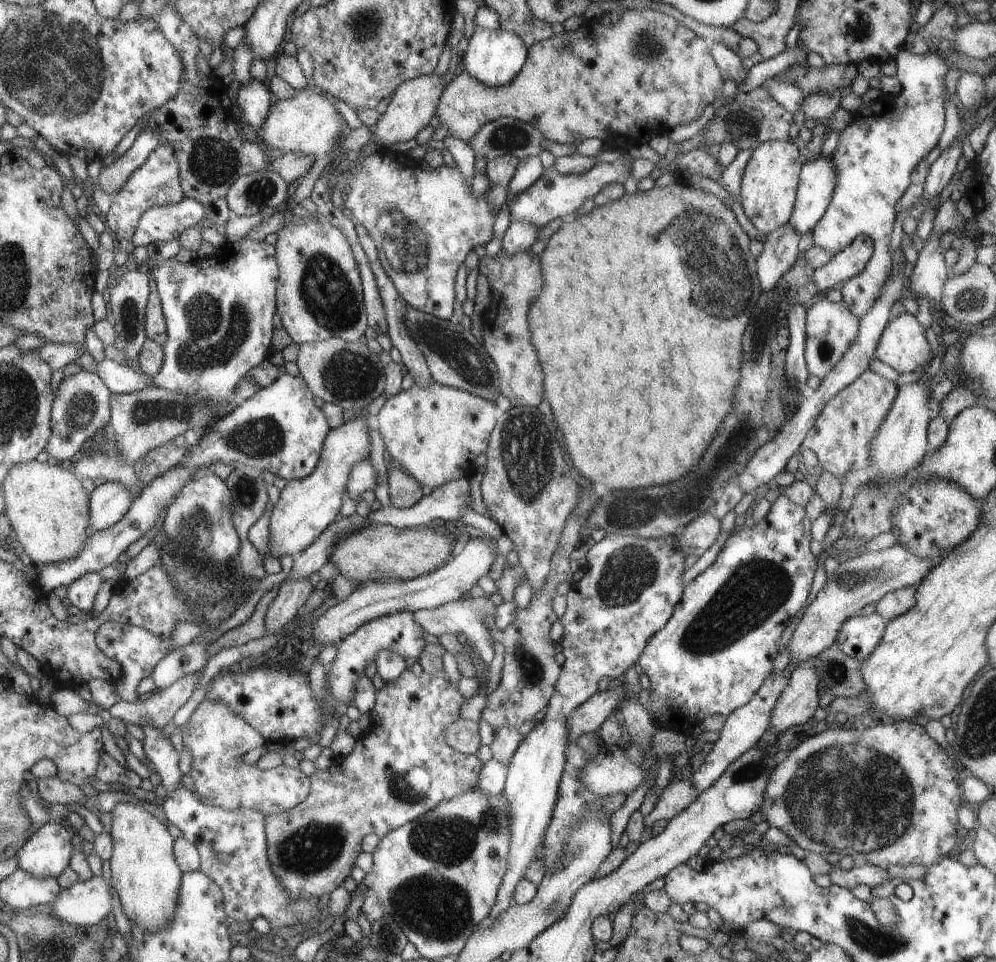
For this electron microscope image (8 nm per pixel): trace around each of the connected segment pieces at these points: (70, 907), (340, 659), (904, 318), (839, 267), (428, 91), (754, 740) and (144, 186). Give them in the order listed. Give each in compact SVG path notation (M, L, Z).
M94 875L90 880L78 881L69 889L63 890L58 900L52 905L53 913L70 924L78 926L100 925L106 919L112 919L112 910L114 910L112 887L114 887L112 881L103 875Z
M402 611L378 617L362 626L359 626L351 635L345 636L339 642L339 648L335 660L329 664L326 685L336 705L339 702L350 703L353 699L353 684L357 681L358 673L365 670L367 664L375 661L380 651L390 649L401 654L405 659L409 656L419 658L424 656L424 647L427 642L424 640L423 628L414 620L413 613Z
M902 311L885 326L875 356L901 375L924 368L932 358L932 350L920 322Z
M859 234L846 249L837 252L824 266L813 272L813 281L823 294L845 283L864 270L875 249L872 238Z
M432 72L408 79L394 90L386 111L380 115L378 122L371 129L372 134L384 146L384 150L388 151L390 146L398 144L398 142L412 140L430 123L430 120L437 114L439 100L445 89L445 84L446 81L444 81L442 76Z
M780 673L771 674L763 682L762 688L758 690L752 700L741 706L727 716L726 722L720 731L719 738L715 741L714 747L709 754L700 758L692 771L692 782L699 794L710 788L712 783L720 776L721 772L743 752L746 752L752 745L758 744L760 737L770 727L772 709L776 706L778 698L786 688L789 679Z
M172 143L160 144L147 161L132 173L132 178L128 180L124 188L112 198L112 207L105 219L109 224L110 232L116 239L132 240L143 214L148 209L178 205L184 199L186 196L176 150Z

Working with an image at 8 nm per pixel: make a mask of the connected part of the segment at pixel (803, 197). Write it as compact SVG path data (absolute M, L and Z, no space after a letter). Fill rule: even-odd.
M832 154L830 157L819 155L803 164L798 198L789 221L800 236L811 232L824 216L836 186L837 170Z

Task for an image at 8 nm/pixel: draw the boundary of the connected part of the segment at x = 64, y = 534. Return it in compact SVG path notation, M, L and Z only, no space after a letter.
M37 460L15 466L5 483L5 493L7 496L6 513L15 528L17 543L21 546L20 550L26 552L35 563L55 565L78 558L84 552L92 535L98 532L93 526L92 493L86 490L82 478L72 469L62 468L60 465L52 466L52 464L41 463Z

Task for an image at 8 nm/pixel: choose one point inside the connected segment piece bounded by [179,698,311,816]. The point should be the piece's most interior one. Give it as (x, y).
(216, 737)

